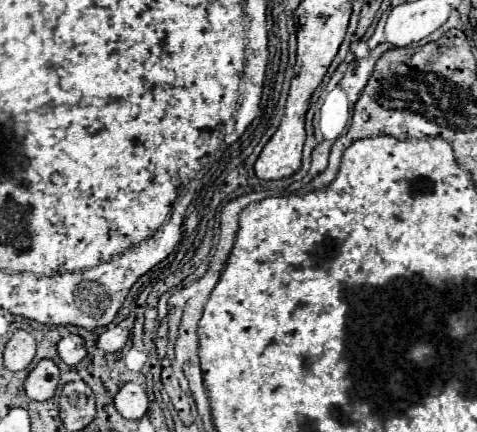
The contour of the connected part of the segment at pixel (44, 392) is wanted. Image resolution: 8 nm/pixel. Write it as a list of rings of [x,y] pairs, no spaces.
[[[41,360],[25,380],[25,392],[31,400],[49,400],[59,384],[59,368],[53,360]]]

